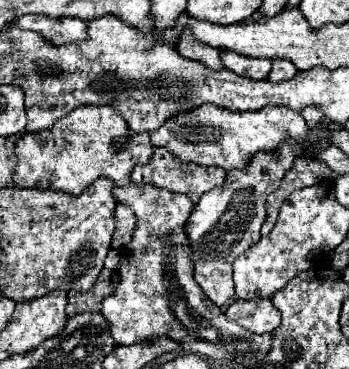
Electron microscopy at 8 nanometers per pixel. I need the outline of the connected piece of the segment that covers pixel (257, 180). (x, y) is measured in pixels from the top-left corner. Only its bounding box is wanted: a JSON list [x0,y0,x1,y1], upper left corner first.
[186,141,304,307]

